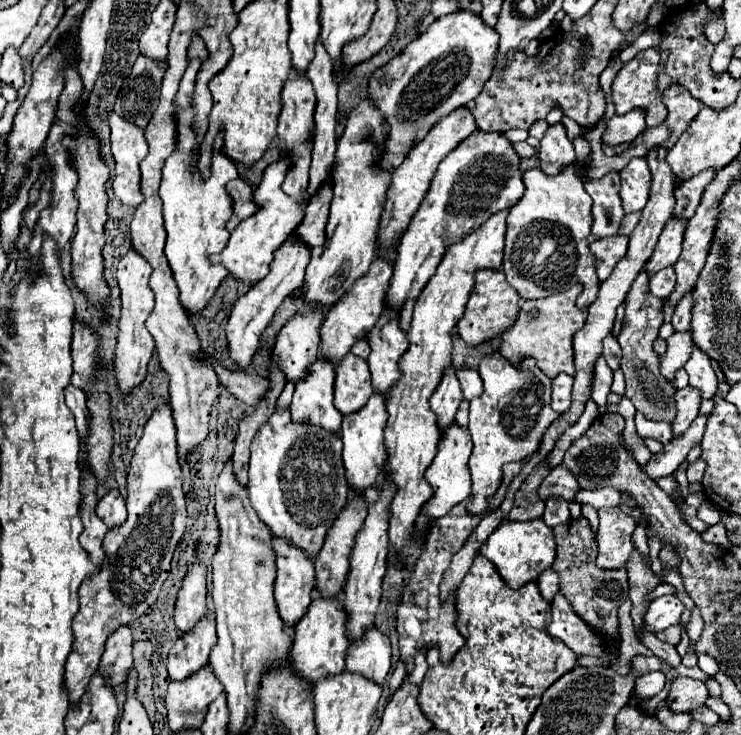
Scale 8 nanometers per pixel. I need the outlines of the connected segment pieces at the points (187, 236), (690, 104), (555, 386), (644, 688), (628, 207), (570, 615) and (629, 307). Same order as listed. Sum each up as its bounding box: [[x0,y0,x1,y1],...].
[[160,36,238,316],[660,84,704,150],[552,374,572,414],[634,671,666,698],[620,158,652,212],[548,594,602,654],[618,272,676,422]]

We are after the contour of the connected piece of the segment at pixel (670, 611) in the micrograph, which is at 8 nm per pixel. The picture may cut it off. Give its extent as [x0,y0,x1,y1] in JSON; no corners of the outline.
[644,594,684,634]

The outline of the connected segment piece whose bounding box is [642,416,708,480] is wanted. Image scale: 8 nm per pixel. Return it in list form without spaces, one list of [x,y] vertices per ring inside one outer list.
[[[698,416],[690,424],[690,428],[684,432],[684,436],[674,438],[668,444],[664,444],[664,448],[658,454],[654,454],[648,460],[648,464],[642,468],[648,474],[648,478],[658,480],[658,478],[664,478],[664,476],[672,476],[676,472],[676,468],[686,460],[686,454],[692,448],[692,444],[702,440],[706,420],[708,420],[708,416]]]

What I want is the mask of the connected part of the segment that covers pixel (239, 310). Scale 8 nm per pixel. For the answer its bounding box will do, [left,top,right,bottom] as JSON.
[226,232,310,368]

